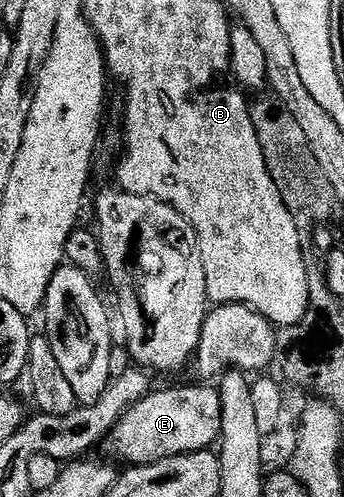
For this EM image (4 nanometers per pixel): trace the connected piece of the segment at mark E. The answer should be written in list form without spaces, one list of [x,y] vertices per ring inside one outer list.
[[[200,384],[204,386],[180,386],[177,390],[153,389],[138,404],[134,404],[116,422],[110,435],[112,450],[128,462],[129,467],[154,464],[158,460],[173,458],[179,454],[193,454],[199,450],[207,450],[217,445],[222,428],[222,404],[220,391],[215,385]]]

